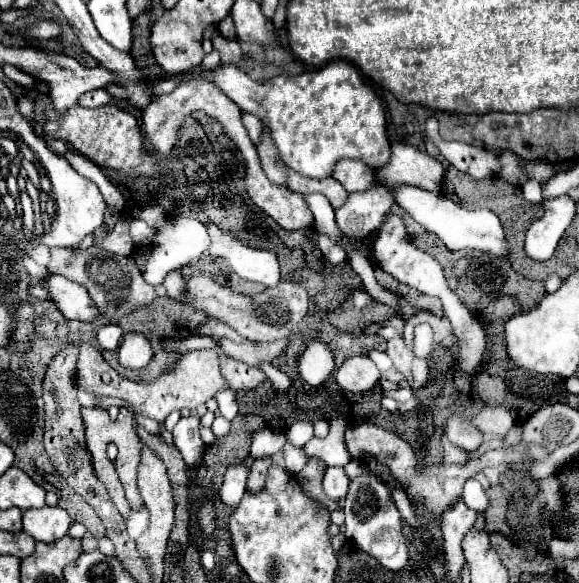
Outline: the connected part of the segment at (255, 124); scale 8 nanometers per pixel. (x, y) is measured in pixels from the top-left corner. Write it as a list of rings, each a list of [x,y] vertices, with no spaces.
[[[241,111],[241,121],[251,137],[251,141],[257,145],[259,143],[259,137],[261,137],[261,123],[259,119],[253,115],[253,113],[247,113],[247,111]]]

